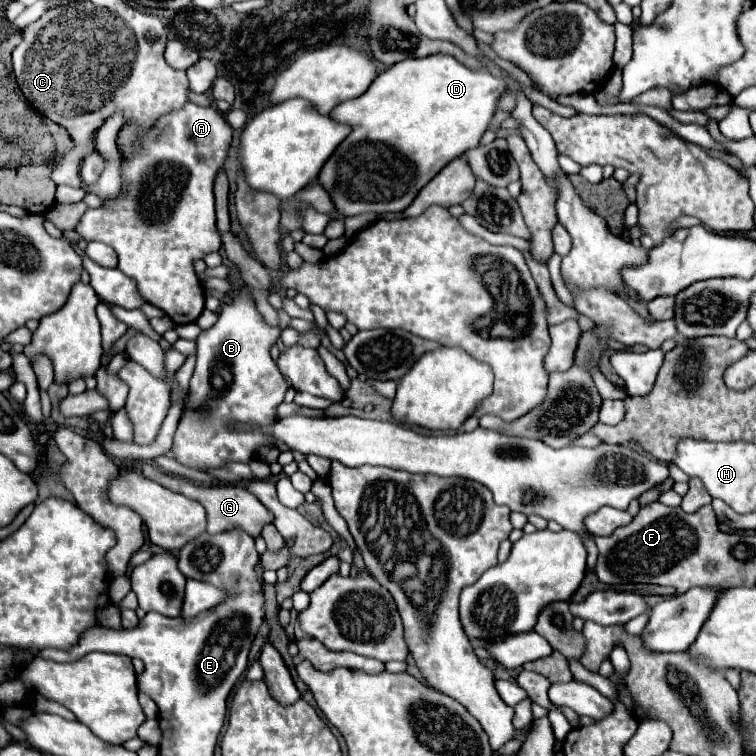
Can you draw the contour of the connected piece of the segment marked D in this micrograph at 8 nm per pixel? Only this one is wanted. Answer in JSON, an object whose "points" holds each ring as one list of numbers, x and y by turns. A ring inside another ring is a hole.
{"points":[[432,54,428,58,412,58,392,64,376,76,362,96,340,102,340,106,330,112,336,122,348,124,352,132,322,166,318,184,330,194,336,212,346,218,366,212,380,214,404,210,450,160,478,146,502,92,502,80,494,78,488,70,472,72,452,56]]}

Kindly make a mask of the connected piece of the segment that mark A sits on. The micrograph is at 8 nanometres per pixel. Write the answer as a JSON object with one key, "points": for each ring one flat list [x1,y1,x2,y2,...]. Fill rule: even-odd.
{"points":[[186,102,184,108,176,110,176,112,168,112,164,116,160,116,152,128,148,126,138,126,138,148,120,148,118,154,120,154,120,176,122,176,122,184,128,184,128,188,124,188,124,196,120,196,120,200,104,200,104,204,98,208,98,210,86,210,80,218,80,222,76,224,76,232,82,240,86,242,104,242,108,246,112,246,120,258,120,270,134,278,138,282,138,290,140,294,144,296,146,302,158,306,160,310,164,310,172,320,174,324,188,324,188,322,194,322,202,310,204,310,204,288,200,286,200,280,194,272,194,262,212,254,212,252,218,252,220,250,220,236,218,236,218,230,216,230,216,224,214,224,214,194,212,194,212,186,214,186,214,176,218,174,218,170,222,168,224,160,226,160,226,154,228,154,228,148,230,148,230,140,232,140,232,128,230,124,224,120,224,116,214,108,214,106,198,106,194,102]]}

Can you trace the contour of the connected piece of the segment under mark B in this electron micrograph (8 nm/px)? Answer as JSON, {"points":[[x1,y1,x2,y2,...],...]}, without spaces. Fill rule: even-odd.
{"points":[[242,292,242,294,238,294,238,298,232,300,230,306,222,306,222,310,218,314,218,322,210,330,204,330,196,340,198,360,196,360,194,374,190,378,188,404,184,404,182,418,178,422,178,428,174,434,174,444,172,444,176,462,180,462,188,468,208,472,208,470,218,470,230,462,250,462,256,456,256,450,262,446,274,446,282,452,288,450,288,448,284,448,284,444,276,444,276,440,268,440,268,436,264,436,264,432,256,432,256,428,236,430,230,426,232,422,246,424,246,426,248,426,248,422,252,422,252,424,260,426,260,424,274,424,278,420,276,408,282,404,284,394,288,390,284,376,280,374,274,360,270,358,270,346,276,342,278,336,280,336,280,330,264,324,262,316,256,312,254,300,248,294],[214,376,220,376,224,380,224,388,220,392,214,390,214,386,212,386]]}

